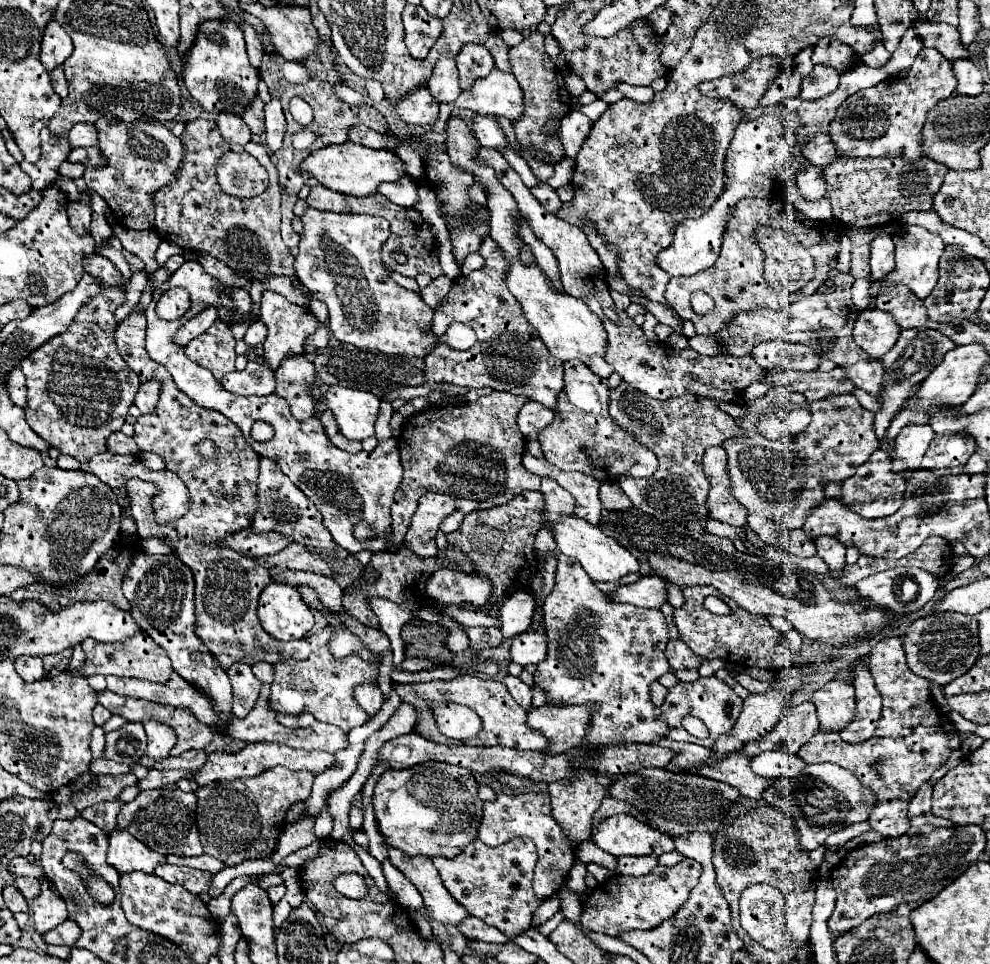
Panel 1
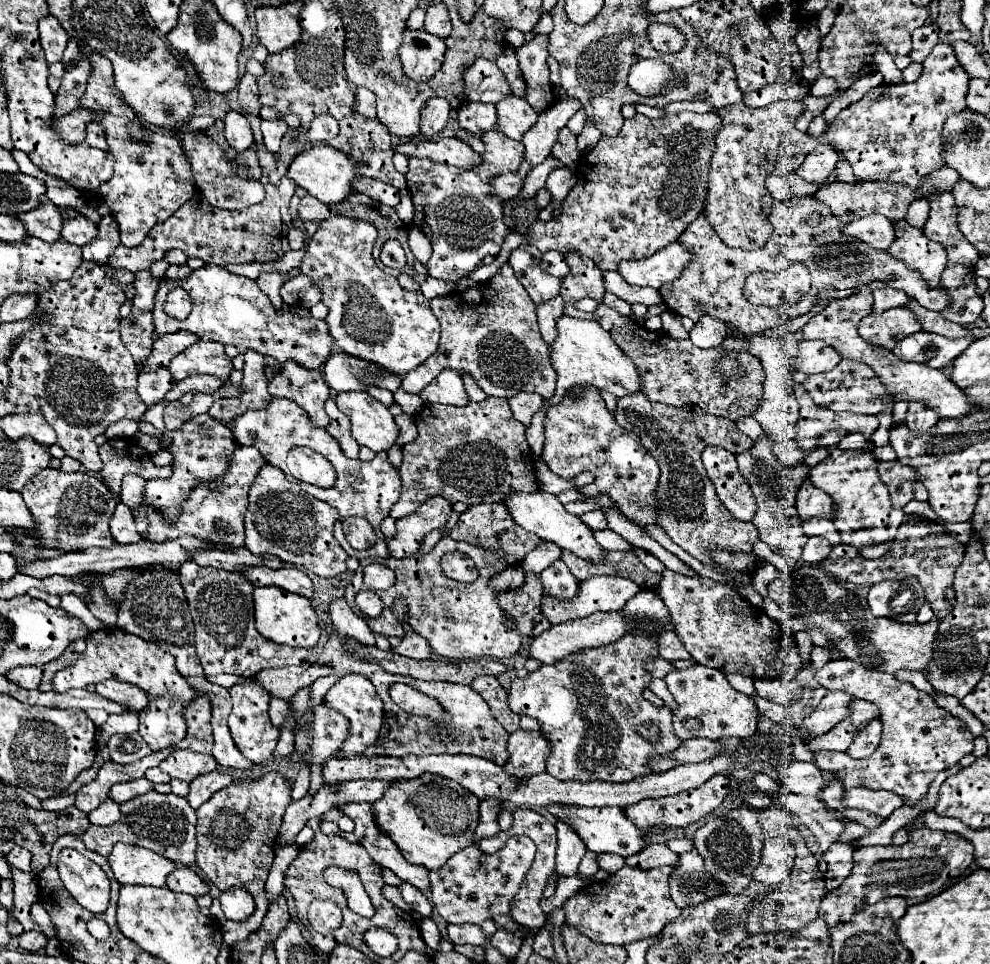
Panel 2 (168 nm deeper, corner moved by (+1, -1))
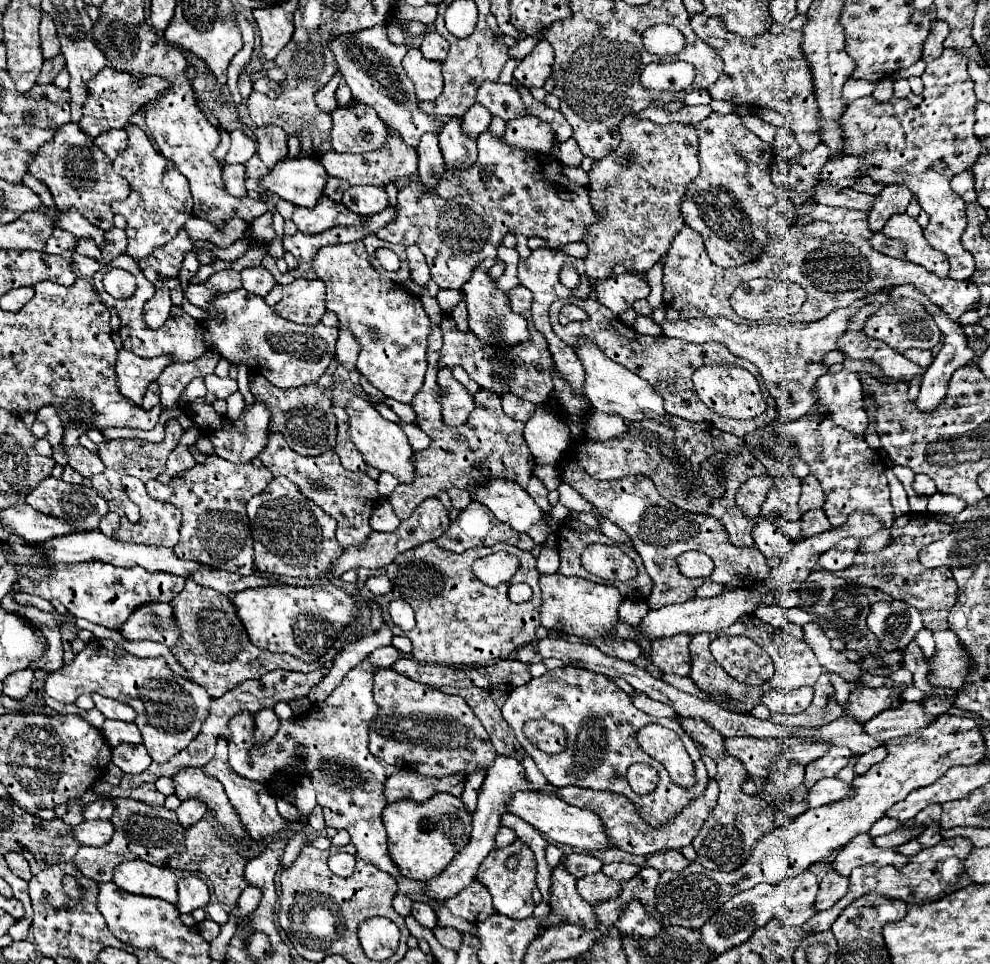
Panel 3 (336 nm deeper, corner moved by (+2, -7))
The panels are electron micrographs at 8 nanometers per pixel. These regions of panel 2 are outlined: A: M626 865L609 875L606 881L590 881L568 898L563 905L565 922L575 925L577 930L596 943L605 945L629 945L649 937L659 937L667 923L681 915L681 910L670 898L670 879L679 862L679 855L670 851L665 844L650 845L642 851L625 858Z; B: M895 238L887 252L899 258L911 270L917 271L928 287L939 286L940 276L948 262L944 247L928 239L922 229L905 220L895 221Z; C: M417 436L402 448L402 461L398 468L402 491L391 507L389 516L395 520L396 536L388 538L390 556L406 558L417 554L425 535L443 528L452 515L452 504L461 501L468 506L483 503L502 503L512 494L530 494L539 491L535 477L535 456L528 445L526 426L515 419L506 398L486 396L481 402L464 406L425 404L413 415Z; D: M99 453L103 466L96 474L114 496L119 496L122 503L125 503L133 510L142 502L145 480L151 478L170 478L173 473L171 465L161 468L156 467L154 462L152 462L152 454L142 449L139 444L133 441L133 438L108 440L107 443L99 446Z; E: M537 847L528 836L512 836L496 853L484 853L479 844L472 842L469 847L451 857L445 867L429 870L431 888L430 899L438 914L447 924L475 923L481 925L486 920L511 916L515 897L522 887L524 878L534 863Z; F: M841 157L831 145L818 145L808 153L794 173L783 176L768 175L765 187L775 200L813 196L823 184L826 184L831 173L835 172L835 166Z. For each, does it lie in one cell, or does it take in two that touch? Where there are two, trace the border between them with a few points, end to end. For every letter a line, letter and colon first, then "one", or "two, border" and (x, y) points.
A: two, border (626, 865), (642, 869), (649, 869), (660, 865), (675, 866)
B: one
C: two, border (451, 504), (441, 496), (430, 496), (409, 514), (395, 520)
D: two, border (145, 479), (138, 474), (128, 473), (121, 480), (119, 495)
E: one
F: two, border (794, 172), (808, 182), (820, 186)

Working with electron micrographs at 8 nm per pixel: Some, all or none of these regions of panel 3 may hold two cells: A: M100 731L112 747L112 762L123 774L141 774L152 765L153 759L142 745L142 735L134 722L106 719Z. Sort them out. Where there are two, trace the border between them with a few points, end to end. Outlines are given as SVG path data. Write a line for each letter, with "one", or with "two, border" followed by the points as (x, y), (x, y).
A: two, border (141, 744), (123, 742), (112, 748)

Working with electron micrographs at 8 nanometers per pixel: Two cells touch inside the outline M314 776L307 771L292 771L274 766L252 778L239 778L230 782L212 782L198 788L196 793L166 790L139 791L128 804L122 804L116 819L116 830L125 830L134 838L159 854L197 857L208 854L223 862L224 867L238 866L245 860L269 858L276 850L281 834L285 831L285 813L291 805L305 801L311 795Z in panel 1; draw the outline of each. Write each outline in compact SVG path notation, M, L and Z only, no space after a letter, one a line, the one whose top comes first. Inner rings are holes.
M274 766L252 778L212 782L196 790L196 826L204 854L218 858L224 867L238 866L245 860L269 858L285 831L285 813L291 805L311 795L314 776Z
M179 788L139 791L132 802L122 804L116 819L116 830L129 832L139 842L159 854L197 857L204 854L204 848L198 836L196 808L197 798L193 792L182 792Z

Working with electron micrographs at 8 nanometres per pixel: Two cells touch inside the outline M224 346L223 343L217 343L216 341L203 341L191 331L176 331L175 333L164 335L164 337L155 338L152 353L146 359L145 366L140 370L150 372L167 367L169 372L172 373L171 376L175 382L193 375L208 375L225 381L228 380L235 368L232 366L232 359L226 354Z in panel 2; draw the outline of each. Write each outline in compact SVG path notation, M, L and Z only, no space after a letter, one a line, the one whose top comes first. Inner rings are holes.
M180 330L169 333L161 338L155 338L152 353L146 359L145 366L140 370L143 372L156 371L168 367L173 357L184 351L190 345L199 341L200 337L191 331Z
M199 339L173 357L167 369L172 373L175 382L193 375L208 375L219 380L228 380L235 368L224 346L216 341Z

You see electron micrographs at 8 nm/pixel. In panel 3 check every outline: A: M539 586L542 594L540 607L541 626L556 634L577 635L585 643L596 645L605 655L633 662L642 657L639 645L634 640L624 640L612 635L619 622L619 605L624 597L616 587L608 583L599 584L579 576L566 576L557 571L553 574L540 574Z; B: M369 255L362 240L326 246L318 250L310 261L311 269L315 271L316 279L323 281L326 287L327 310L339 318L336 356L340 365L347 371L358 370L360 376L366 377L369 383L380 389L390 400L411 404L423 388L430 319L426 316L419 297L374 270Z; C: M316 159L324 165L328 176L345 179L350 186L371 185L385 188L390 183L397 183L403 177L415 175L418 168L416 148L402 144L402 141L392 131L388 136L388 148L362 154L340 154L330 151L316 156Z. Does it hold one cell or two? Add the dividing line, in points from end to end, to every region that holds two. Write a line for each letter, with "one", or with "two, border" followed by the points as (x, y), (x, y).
A: one
B: two, border (338, 328), (346, 328), (358, 342), (359, 350), (354, 363), (355, 368)
C: one

